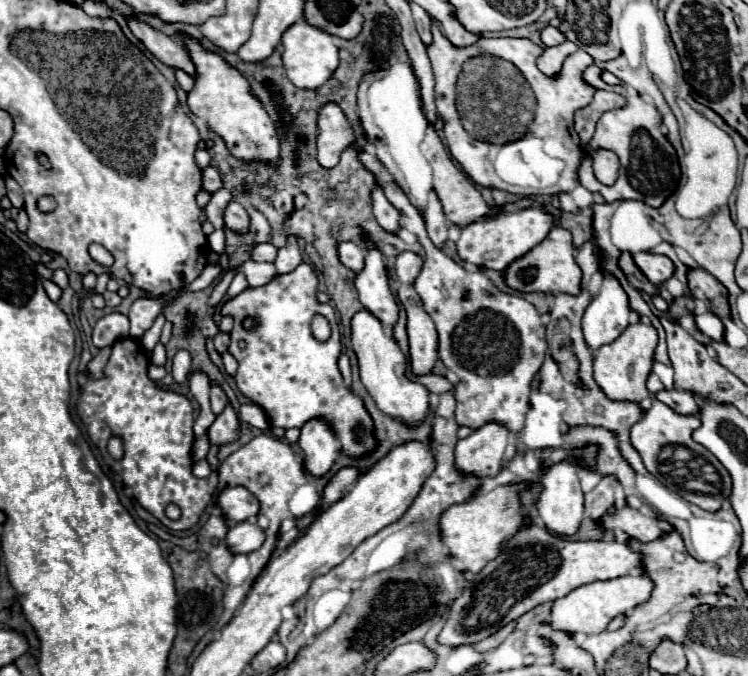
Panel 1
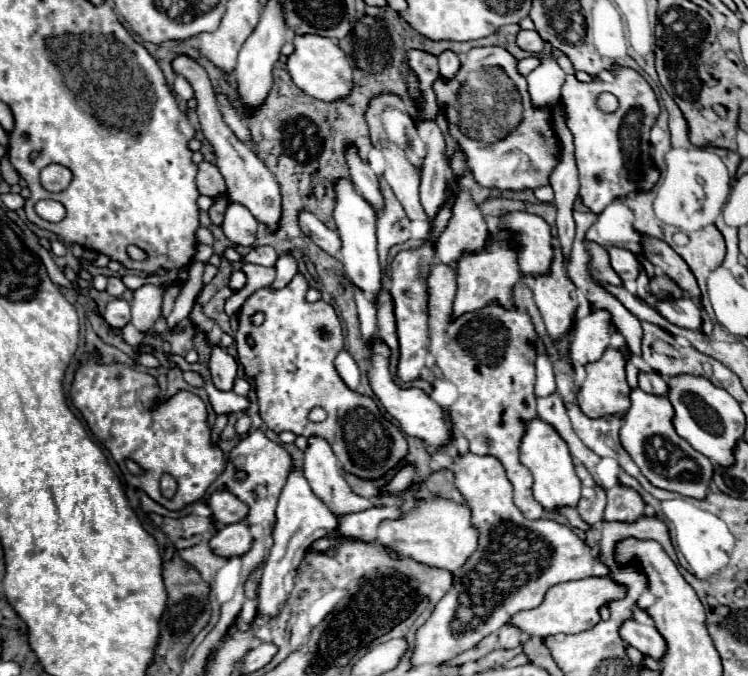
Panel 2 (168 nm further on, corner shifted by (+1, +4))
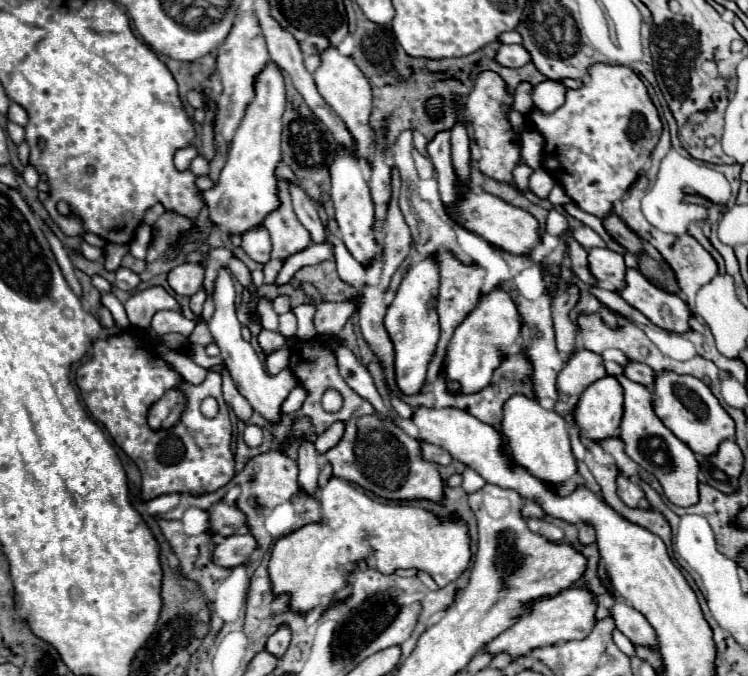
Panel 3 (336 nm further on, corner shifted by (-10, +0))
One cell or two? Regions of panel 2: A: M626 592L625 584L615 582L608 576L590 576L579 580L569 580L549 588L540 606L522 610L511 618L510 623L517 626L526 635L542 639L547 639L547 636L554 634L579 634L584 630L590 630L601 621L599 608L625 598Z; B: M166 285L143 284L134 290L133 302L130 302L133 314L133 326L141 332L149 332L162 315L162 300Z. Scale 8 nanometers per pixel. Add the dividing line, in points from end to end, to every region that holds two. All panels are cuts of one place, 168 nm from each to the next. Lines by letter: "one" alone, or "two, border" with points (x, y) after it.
A: one
B: one

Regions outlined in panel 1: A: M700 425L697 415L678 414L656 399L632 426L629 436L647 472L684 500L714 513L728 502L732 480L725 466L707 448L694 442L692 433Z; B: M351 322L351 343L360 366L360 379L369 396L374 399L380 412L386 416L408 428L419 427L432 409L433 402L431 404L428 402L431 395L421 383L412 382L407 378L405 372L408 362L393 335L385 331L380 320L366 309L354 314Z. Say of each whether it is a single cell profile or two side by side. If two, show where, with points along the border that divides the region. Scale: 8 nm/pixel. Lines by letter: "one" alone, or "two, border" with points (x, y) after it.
A: one
B: one

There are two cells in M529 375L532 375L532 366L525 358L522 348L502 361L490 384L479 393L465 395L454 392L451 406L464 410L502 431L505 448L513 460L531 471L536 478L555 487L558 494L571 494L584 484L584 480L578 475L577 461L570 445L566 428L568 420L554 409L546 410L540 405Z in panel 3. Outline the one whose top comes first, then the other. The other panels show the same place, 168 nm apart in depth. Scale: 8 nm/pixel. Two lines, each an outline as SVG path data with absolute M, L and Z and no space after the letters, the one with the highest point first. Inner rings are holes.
M522 348L502 361L499 369L495 370L490 384L480 390L479 393L465 395L454 392L452 394L452 396L454 395L454 402L451 402L451 406L464 410L501 431L501 410L504 407L504 402L513 394L518 393L529 395L532 398L535 397L532 381L529 381L529 375L532 375L532 366L529 365L528 360L525 358Z
M513 394L504 402L501 410L501 431L505 448L512 459L531 471L536 478L555 487L561 495L571 494L584 484L584 480L578 475L577 461L566 428L567 421L564 415L558 414L554 409L543 408L537 397L525 394Z

